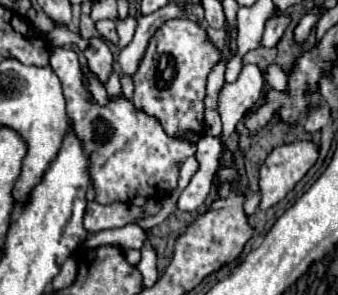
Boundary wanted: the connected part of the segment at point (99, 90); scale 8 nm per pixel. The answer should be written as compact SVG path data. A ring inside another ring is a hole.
M89 73L89 87L91 87L91 93L93 93L93 99L99 103L99 105L107 105L109 101L107 101L107 91L105 91L105 87Z

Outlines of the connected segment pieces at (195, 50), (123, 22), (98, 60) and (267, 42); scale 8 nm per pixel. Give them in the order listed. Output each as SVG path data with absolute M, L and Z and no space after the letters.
M189 19L167 21L151 39L145 57L133 75L135 95L133 105L155 117L169 137L197 143L207 133L205 97L207 75L223 59L221 51L211 43L207 31Z
M125 17L125 19L115 19L117 23L117 33L119 33L119 47L123 49L125 45L131 43L135 29L137 29L137 17Z
M93 37L85 43L83 53L87 57L91 73L105 85L113 73L113 55L111 55L107 43L101 37Z
M277 13L275 19L269 19L267 25L265 25L265 33L263 33L261 45L263 47L277 47L277 43L281 41L283 31L285 31L287 25L289 25L289 19L283 13Z

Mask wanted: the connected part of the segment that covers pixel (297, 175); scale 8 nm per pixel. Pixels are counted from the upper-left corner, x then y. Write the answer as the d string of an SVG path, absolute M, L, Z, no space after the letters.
M295 141L275 147L261 167L261 209L269 209L303 179L303 175L315 165L319 147L313 141Z

